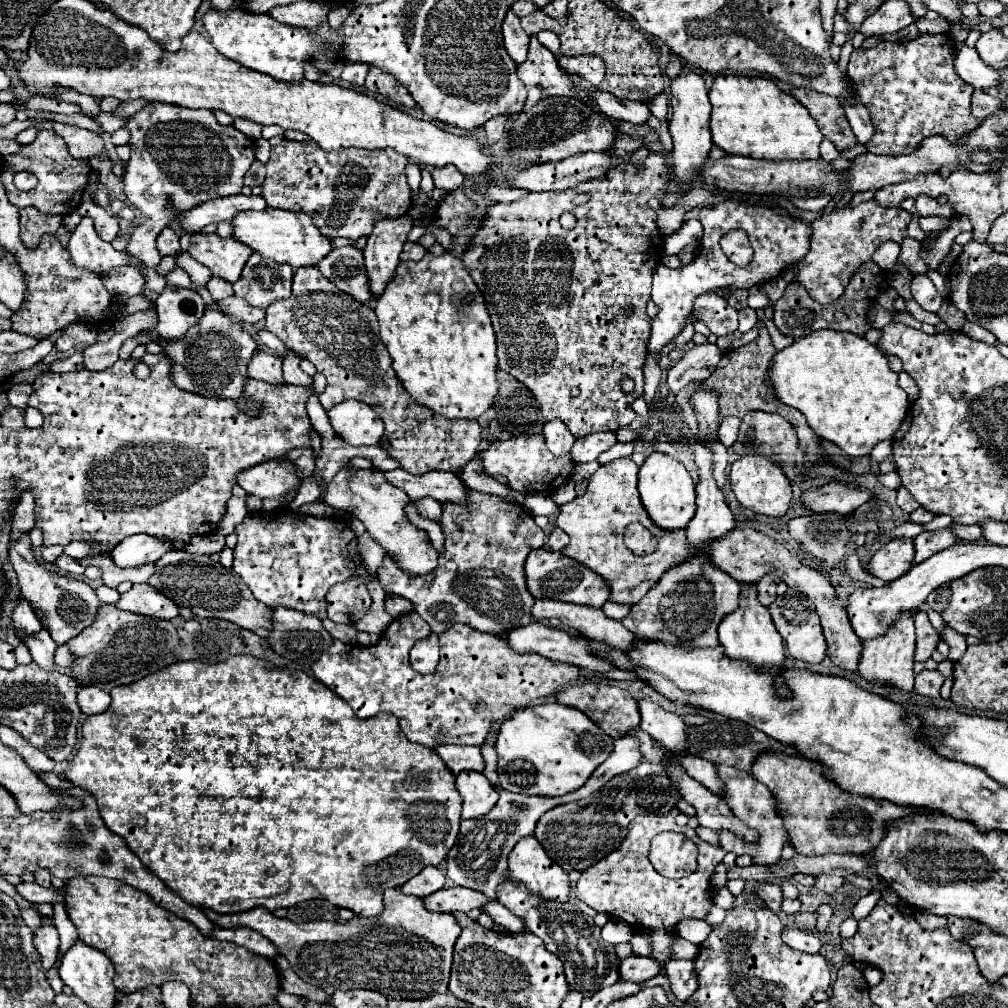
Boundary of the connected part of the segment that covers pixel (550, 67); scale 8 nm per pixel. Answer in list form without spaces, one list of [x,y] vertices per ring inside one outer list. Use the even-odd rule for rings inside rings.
[[[531,36],[527,60],[517,66],[517,76],[527,88],[527,106],[535,106],[549,96],[573,96],[569,74],[535,36]]]

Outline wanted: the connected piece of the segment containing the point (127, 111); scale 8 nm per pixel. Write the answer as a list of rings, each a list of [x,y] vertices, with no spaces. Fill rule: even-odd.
[[[131,100],[131,102],[121,102],[115,110],[113,110],[113,114],[115,116],[121,116],[121,118],[129,118],[129,116],[133,116],[137,110],[141,110],[145,104],[149,104],[149,102],[145,102],[145,100]]]

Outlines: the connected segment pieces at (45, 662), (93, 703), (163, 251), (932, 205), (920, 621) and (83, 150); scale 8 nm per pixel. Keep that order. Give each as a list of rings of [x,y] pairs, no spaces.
[[[41,630],[41,632],[35,632],[35,634],[29,634],[25,638],[19,638],[27,650],[31,652],[31,658],[35,664],[39,664],[41,668],[55,668],[55,662],[53,662],[53,654],[55,654],[55,648],[57,644],[53,644],[53,638],[49,636],[49,632]]]
[[[89,686],[89,688],[79,688],[77,700],[79,700],[81,712],[87,716],[93,716],[93,714],[101,714],[109,708],[111,696],[97,686]]]
[[[165,228],[157,236],[157,250],[161,256],[175,256],[179,252],[179,234],[171,228]]]
[[[925,194],[915,198],[915,206],[921,216],[943,216],[943,218],[953,216],[953,208],[949,208],[947,204],[939,204],[935,198],[925,196]]]
[[[919,610],[915,620],[915,628],[917,628],[917,650],[915,650],[915,662],[925,662],[931,658],[931,654],[937,650],[937,644],[941,640],[939,632],[931,626],[927,612]]]
[[[59,122],[53,124],[53,130],[65,140],[69,154],[77,160],[89,160],[93,156],[107,156],[105,142],[101,134],[97,132],[69,126],[69,124],[59,124]]]

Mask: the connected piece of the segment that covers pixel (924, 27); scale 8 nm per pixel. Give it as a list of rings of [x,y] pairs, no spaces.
[[[922,17],[922,18],[916,19],[915,24],[916,24],[920,34],[944,33],[948,27],[946,24],[946,20],[943,18],[938,18],[935,20],[928,20],[928,19],[925,19],[924,17]]]

